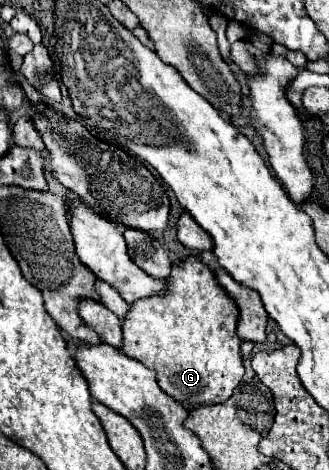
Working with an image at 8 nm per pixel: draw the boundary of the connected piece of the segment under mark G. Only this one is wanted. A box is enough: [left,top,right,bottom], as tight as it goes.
[122,257,244,407]

